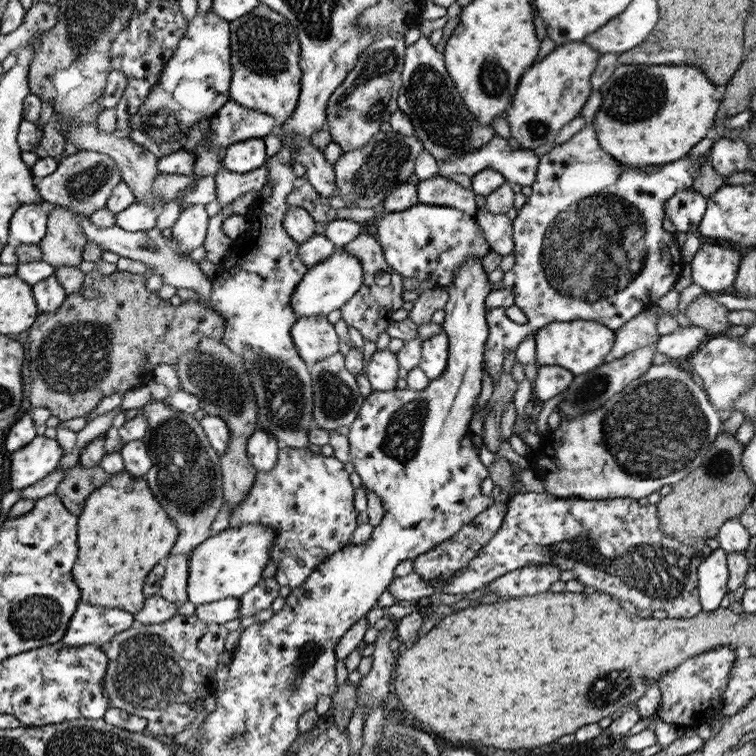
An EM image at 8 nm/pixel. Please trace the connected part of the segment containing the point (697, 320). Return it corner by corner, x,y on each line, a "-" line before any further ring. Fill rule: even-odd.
713,294
698,295
687,307
685,315
694,326
700,326
713,336
728,334
733,326
728,321
728,312

